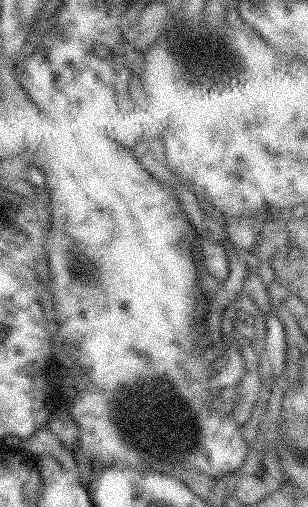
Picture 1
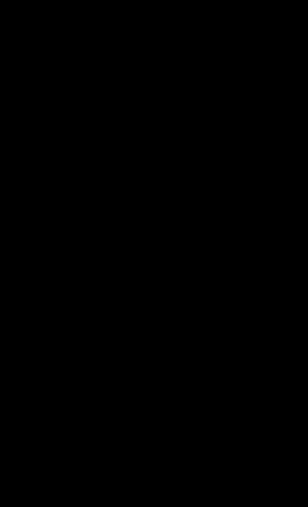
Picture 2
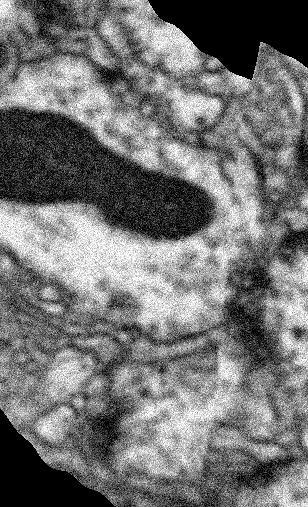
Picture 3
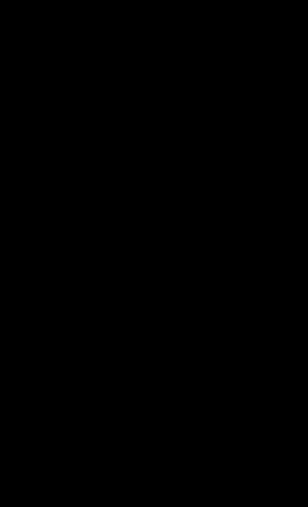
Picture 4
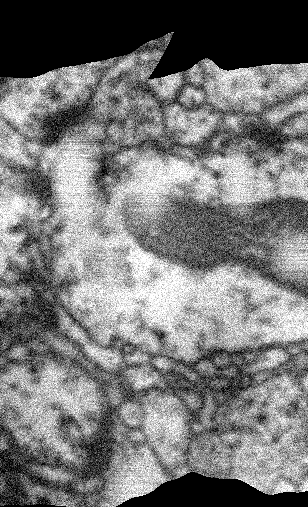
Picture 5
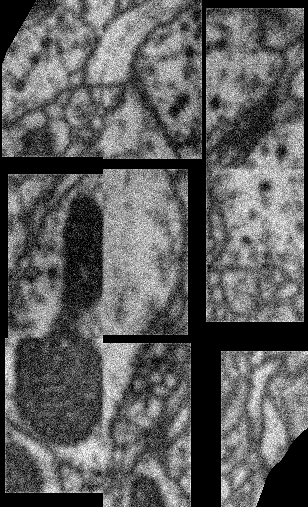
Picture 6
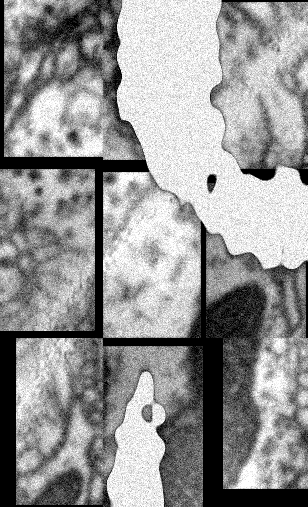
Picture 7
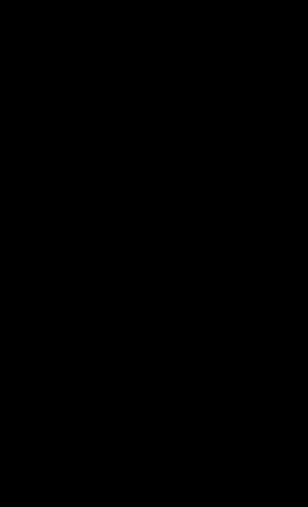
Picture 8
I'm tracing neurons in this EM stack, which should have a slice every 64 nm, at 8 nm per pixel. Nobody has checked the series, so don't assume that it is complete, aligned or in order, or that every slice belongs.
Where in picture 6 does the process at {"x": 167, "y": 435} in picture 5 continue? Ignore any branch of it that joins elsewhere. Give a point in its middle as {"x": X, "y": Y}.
{"x": 239, "y": 286}

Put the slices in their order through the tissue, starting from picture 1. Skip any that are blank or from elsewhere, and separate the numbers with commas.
1, 6, 7, 3, 5

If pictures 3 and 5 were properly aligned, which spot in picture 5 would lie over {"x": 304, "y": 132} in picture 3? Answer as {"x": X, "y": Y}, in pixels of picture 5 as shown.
{"x": 92, "y": 91}

